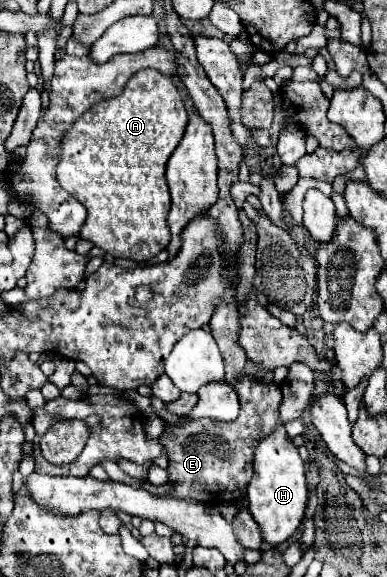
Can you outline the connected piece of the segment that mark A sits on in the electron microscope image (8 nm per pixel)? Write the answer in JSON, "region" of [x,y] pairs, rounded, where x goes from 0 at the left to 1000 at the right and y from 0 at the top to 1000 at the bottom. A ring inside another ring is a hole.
{"region":[[[380,118],[354,125],[307,166],[261,173],[183,218],[158,246],[147,312],[225,360],[225,381],[204,406],[214,416],[240,419],[251,430],[282,437],[297,447],[339,447],[349,454],[375,454],[432,430],[442,416],[432,392],[442,343],[426,312],[426,284],[463,253],[483,211],[488,201],[447,139],[421,132],[411,121]]]}

